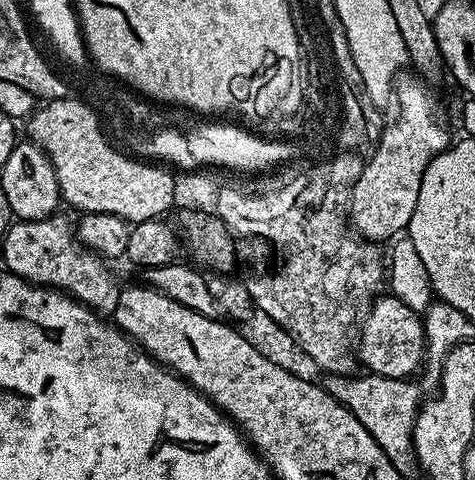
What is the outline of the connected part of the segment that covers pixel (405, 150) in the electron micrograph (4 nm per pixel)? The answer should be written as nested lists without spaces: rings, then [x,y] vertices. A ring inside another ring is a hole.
[[[398,78],[395,84],[397,116],[386,122],[380,143],[372,149],[349,194],[348,222],[356,234],[370,241],[392,240],[408,228],[427,165],[451,143],[445,111],[429,92],[428,82],[405,78]]]

